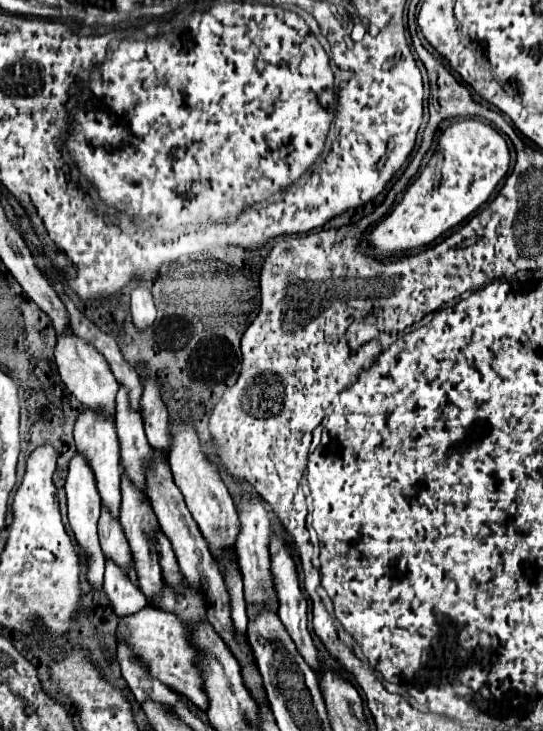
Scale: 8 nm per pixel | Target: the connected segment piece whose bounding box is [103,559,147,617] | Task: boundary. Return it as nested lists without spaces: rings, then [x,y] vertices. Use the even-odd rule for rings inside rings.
[[[107,559],[107,569],[105,569],[103,591],[107,593],[111,609],[117,617],[133,615],[147,605],[145,595],[141,595],[141,591],[133,587],[133,583],[129,583],[129,577],[109,559]]]

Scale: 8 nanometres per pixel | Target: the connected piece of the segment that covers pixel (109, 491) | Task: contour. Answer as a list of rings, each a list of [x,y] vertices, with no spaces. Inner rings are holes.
[[[85,409],[85,413],[77,419],[75,423],[75,447],[79,455],[85,455],[93,467],[95,483],[97,483],[97,493],[101,497],[101,505],[109,509],[109,513],[119,519],[119,509],[121,509],[121,465],[119,465],[119,439],[113,427],[113,421],[101,417],[99,413],[93,413]]]

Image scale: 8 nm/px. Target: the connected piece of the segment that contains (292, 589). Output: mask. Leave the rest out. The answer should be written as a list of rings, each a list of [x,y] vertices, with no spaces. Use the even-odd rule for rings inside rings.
[[[271,535],[269,551],[271,551],[271,571],[273,571],[273,577],[275,577],[277,595],[279,595],[279,619],[281,619],[281,623],[285,623],[285,629],[289,631],[297,651],[301,651],[301,657],[309,663],[309,667],[313,667],[315,675],[319,675],[321,661],[319,661],[319,653],[317,653],[317,649],[313,645],[313,639],[309,635],[309,629],[307,629],[307,601],[305,601],[305,597],[303,597],[301,589],[299,589],[297,573],[295,573],[295,563],[291,559],[291,553],[289,553],[285,543],[277,535]]]

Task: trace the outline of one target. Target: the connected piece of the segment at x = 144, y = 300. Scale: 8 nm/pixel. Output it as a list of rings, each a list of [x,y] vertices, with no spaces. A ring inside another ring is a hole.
[[[139,285],[133,289],[131,295],[131,313],[133,313],[133,323],[139,331],[145,331],[147,327],[153,325],[155,321],[155,305],[151,291],[145,285]]]

